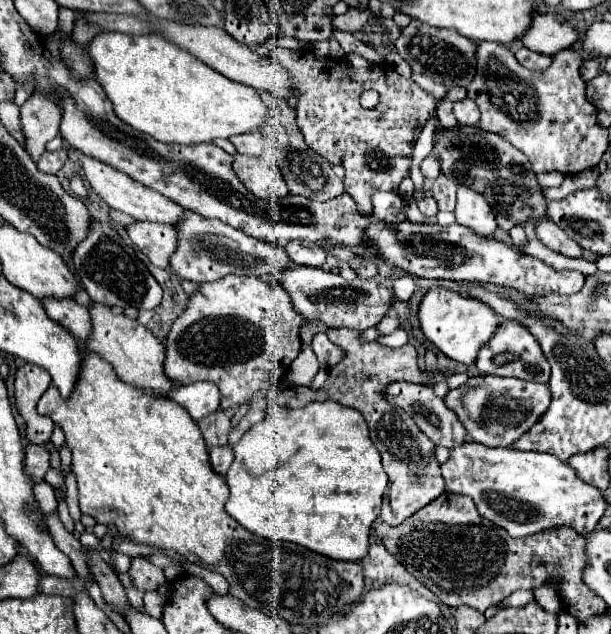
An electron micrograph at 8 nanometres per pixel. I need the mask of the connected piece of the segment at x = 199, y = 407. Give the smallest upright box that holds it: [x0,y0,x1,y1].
[150,380,220,422]

